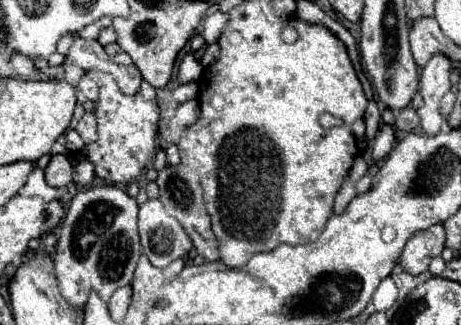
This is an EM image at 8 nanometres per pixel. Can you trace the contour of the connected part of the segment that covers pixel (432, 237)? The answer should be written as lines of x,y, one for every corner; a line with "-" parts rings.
433,224
431,228
419,230
405,242
399,264
411,274
421,274
427,270
431,258
439,256
443,248
445,248
443,224

